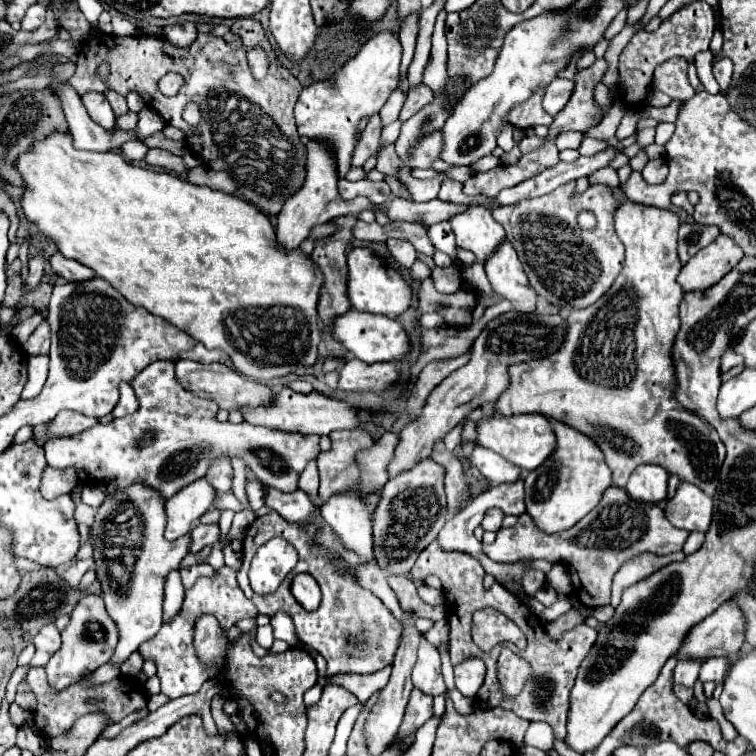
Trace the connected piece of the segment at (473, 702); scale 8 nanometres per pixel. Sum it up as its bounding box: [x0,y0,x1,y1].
[448,688,477,714]

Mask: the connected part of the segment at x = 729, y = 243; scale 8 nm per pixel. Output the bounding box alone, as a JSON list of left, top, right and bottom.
[678,236,744,292]

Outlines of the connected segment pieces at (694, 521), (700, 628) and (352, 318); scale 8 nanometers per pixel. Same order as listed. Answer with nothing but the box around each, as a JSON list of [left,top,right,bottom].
[[666,482,712,532],[676,600,746,660],[334,310,410,362]]

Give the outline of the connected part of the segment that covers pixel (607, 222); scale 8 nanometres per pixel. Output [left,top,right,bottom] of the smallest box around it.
[492,180,622,310]

